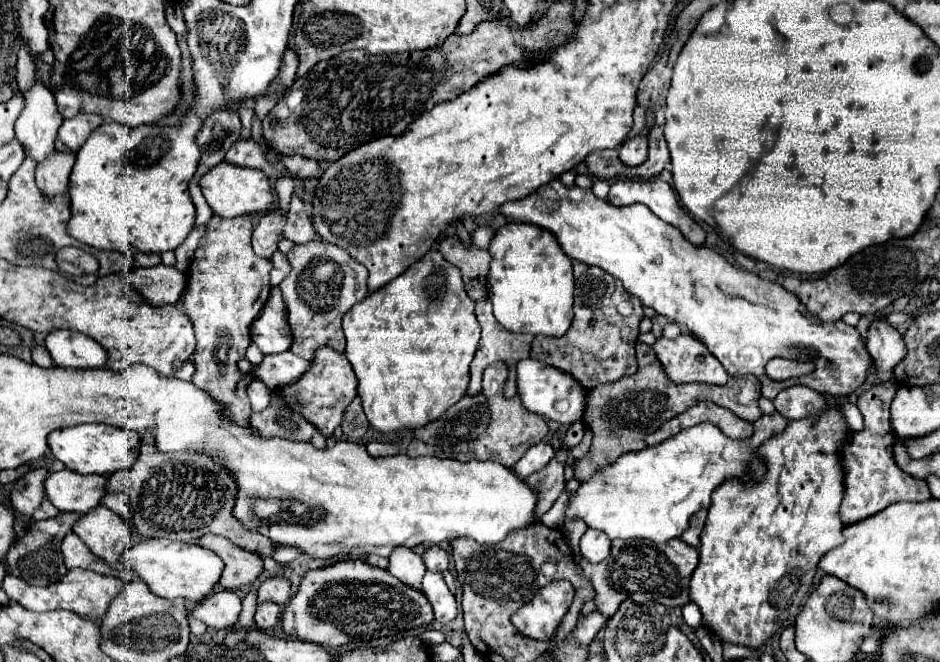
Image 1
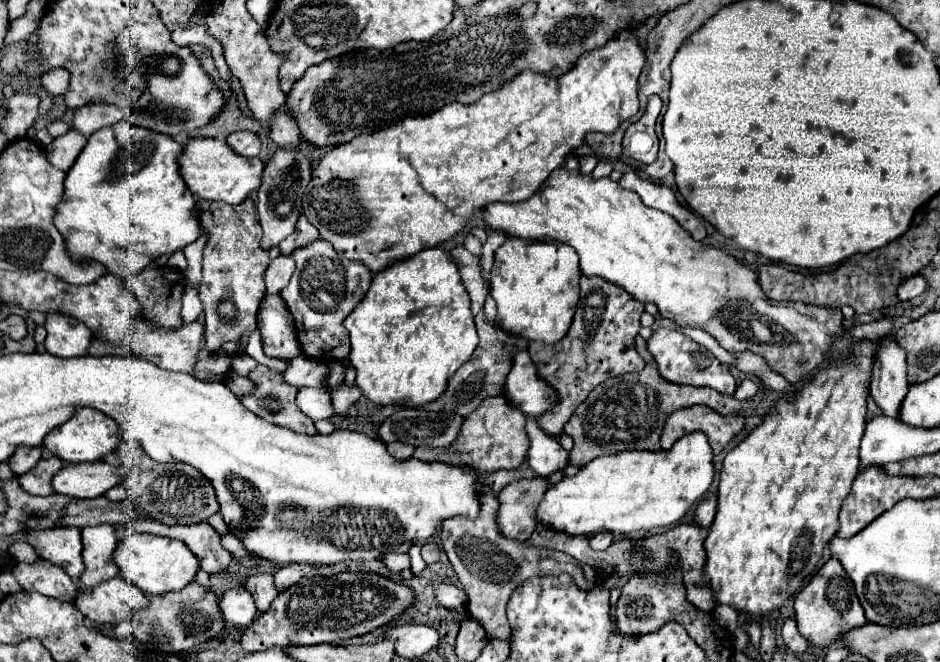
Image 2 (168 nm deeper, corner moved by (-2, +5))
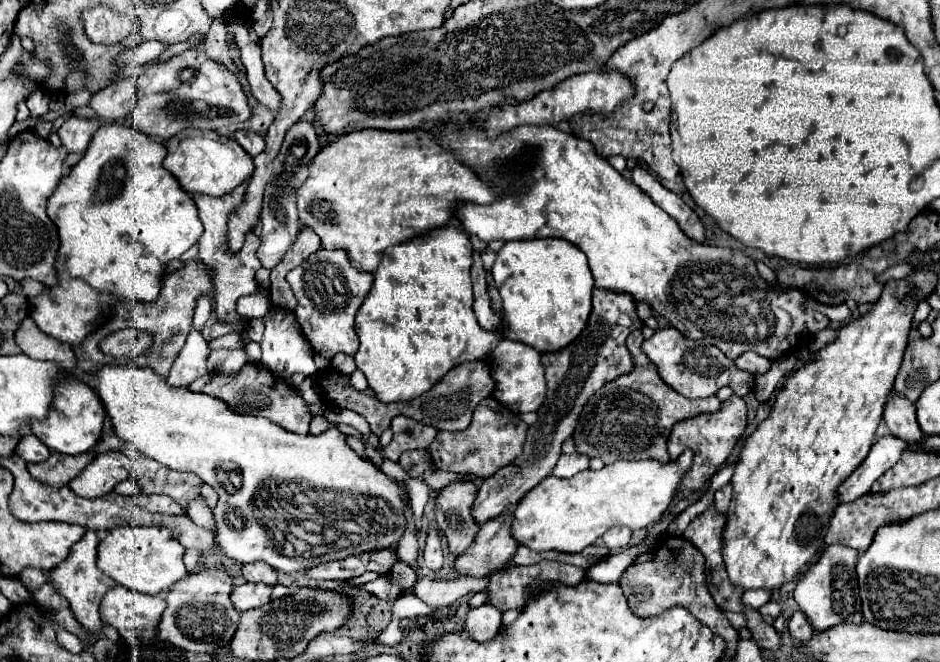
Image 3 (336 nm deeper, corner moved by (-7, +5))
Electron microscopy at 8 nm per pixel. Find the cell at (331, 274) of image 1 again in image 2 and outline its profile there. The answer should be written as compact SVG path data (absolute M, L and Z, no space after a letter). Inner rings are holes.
M324 239L300 247L290 257L296 261L296 271L280 295L296 321L296 333L304 355L324 361L348 359L350 339L342 321L368 291L372 283L370 269L364 263L342 259Z

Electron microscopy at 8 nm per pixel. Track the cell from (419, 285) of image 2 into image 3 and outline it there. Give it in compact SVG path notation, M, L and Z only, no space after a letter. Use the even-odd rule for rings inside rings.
M457 225L425 231L423 235L417 235L401 245L393 245L383 253L383 259L375 271L373 289L359 307L355 319L355 329L361 339L355 363L357 369L365 373L367 383L379 401L411 401L429 391L451 367L471 359L487 359L503 339L499 333L489 335L483 331L473 315L473 291L469 277L471 253L471 241Z

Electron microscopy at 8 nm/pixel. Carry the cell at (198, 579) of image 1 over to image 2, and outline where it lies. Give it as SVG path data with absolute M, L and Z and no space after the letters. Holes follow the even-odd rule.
M134 533L122 539L118 543L118 549L114 551L114 561L132 585L150 595L180 591L188 583L192 583L196 573L200 571L200 559L182 541L150 533Z

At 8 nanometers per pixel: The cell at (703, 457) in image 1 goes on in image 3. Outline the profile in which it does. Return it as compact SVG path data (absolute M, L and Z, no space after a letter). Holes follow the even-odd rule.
M685 451L675 463L659 465L657 461L615 461L601 471L581 471L571 479L549 475L533 487L511 513L511 535L519 545L531 551L563 551L581 553L593 545L609 527L625 525L629 529L645 529L659 521L683 475L691 467L691 451Z

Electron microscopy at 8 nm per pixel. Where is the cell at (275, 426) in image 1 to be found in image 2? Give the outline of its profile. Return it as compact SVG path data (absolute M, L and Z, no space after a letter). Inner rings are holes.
M258 365L254 371L250 371L248 377L250 377L250 379L256 383L256 387L258 387L258 389L254 391L254 395L242 399L242 405L244 405L248 411L252 411L254 415L266 419L266 421L272 423L272 425L286 427L286 429L296 431L296 433L306 433L306 435L316 435L316 433L318 433L316 427L314 427L314 421L312 421L310 417L306 417L306 415L298 409L298 405L296 405L296 393L298 393L298 389L294 389L292 385L288 385L288 383L282 379L282 375L280 375L278 371L272 371L272 369L268 369L268 367Z

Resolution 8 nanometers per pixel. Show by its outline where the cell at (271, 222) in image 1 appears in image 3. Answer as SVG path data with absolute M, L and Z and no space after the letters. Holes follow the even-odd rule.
M297 121L293 127L289 127L283 147L273 163L273 179L265 189L265 201L263 201L263 213L261 213L261 247L257 249L257 257L263 267L273 269L279 259L287 253L291 243L295 243L299 235L299 219L295 209L295 191L299 189L299 183L303 183L309 175L309 163L319 153L319 137L315 133L313 123L309 121Z

